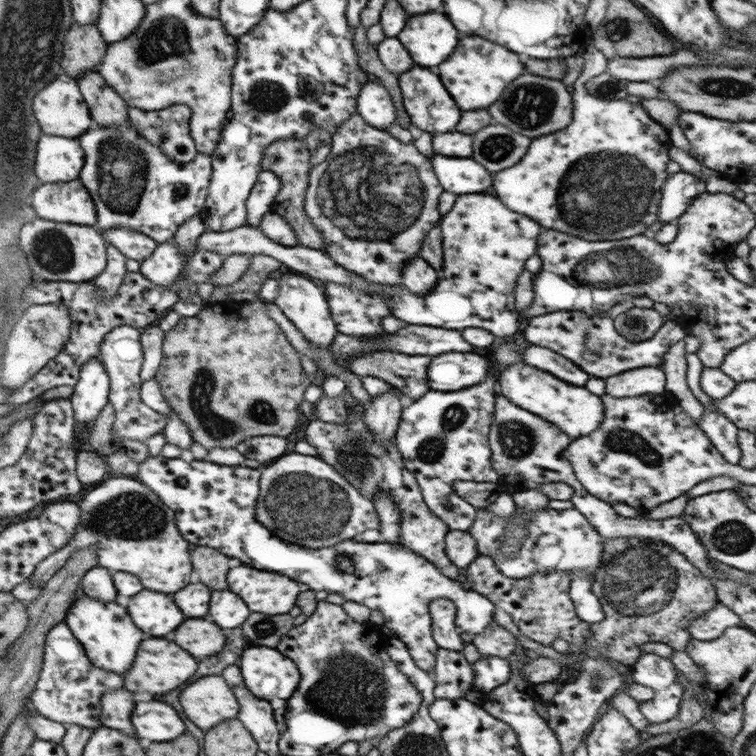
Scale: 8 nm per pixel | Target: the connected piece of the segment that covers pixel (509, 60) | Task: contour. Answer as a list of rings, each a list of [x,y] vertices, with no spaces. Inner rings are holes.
[[[468,36],[468,38],[460,38],[452,56],[444,64],[440,64],[436,70],[442,84],[456,100],[458,108],[478,110],[478,108],[488,108],[492,102],[496,102],[502,90],[514,78],[524,74],[524,64],[514,52],[508,52],[508,48],[502,48],[478,36]]]

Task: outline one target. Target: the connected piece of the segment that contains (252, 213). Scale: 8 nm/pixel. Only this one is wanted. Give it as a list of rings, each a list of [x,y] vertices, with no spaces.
[[[269,170],[260,171],[254,186],[246,199],[247,226],[258,227],[263,216],[274,206],[274,197],[281,184],[276,174]]]

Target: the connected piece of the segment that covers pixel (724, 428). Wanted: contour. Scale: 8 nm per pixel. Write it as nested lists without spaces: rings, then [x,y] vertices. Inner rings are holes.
[[[706,410],[697,425],[730,464],[739,464],[741,448],[737,441],[738,428],[731,420],[722,413]]]

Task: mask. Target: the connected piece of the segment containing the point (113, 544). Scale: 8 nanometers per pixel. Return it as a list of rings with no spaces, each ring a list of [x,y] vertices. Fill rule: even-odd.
[[[135,477],[106,478],[78,504],[81,506],[81,524],[77,527],[77,534],[67,546],[44,559],[34,575],[30,576],[31,580],[39,580],[45,584],[76,551],[96,545],[99,566],[111,572],[136,575],[143,588],[172,594],[190,582],[190,544],[177,529],[172,509],[144,483],[140,483]]]

